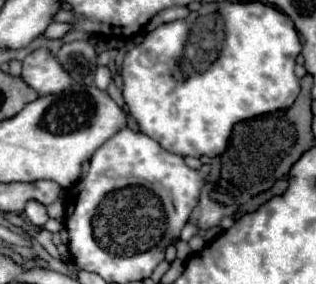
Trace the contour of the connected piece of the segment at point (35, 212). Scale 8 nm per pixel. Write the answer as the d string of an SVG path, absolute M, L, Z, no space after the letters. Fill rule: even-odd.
M31 200L31 202L27 204L27 208L25 208L25 216L27 216L27 220L29 220L35 228L43 228L45 222L49 220L45 206L39 204L39 202L35 202L35 200Z

